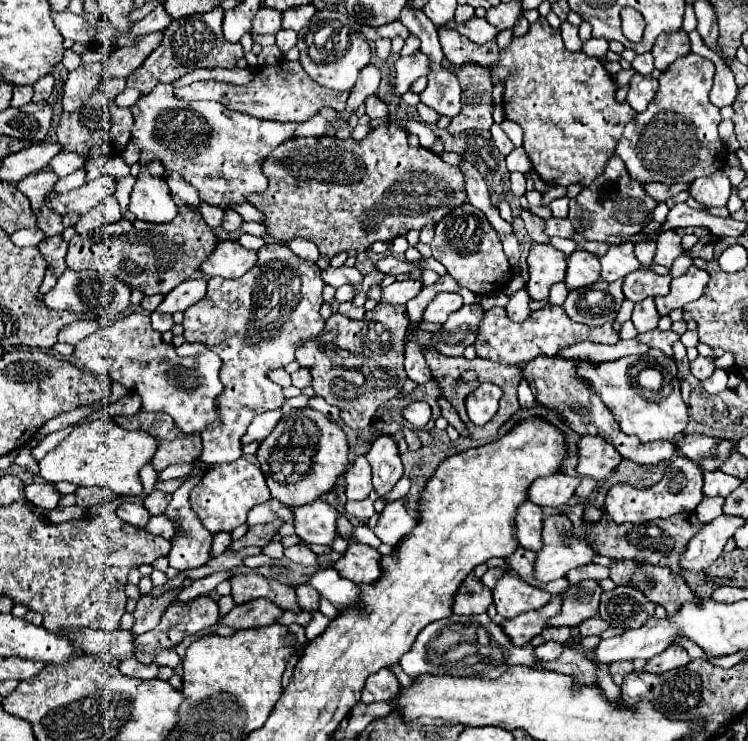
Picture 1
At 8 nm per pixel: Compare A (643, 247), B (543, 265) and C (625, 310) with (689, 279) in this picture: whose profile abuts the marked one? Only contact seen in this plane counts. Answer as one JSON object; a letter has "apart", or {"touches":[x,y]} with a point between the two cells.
{"A":"apart","B":"apart","C":"apart"}

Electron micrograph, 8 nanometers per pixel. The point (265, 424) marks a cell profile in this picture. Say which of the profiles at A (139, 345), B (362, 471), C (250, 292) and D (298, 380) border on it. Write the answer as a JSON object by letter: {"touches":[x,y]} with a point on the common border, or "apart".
{"A":"apart","B":"apart","C":{"touches":[254,417]},"D":"apart"}

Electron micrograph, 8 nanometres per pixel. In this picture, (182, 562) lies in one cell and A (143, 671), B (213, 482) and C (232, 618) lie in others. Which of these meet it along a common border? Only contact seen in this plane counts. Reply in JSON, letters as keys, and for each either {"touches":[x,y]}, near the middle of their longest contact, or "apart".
{"A":"apart","B":{"touches":[202,523]},"C":"apart"}

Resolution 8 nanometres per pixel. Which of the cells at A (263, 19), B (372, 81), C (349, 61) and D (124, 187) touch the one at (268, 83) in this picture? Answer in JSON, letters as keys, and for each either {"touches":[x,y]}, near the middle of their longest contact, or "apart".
{"A":"apart","B":{"touches":[345,103]},"C":{"touches":[317,82]},"D":"apart"}

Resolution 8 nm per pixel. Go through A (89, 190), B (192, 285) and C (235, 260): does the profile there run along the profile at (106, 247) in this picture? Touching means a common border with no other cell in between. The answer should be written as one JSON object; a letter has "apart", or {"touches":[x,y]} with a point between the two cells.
{"A":"apart","B":{"touches":[177,285]},"C":{"touches":[209,255]}}

